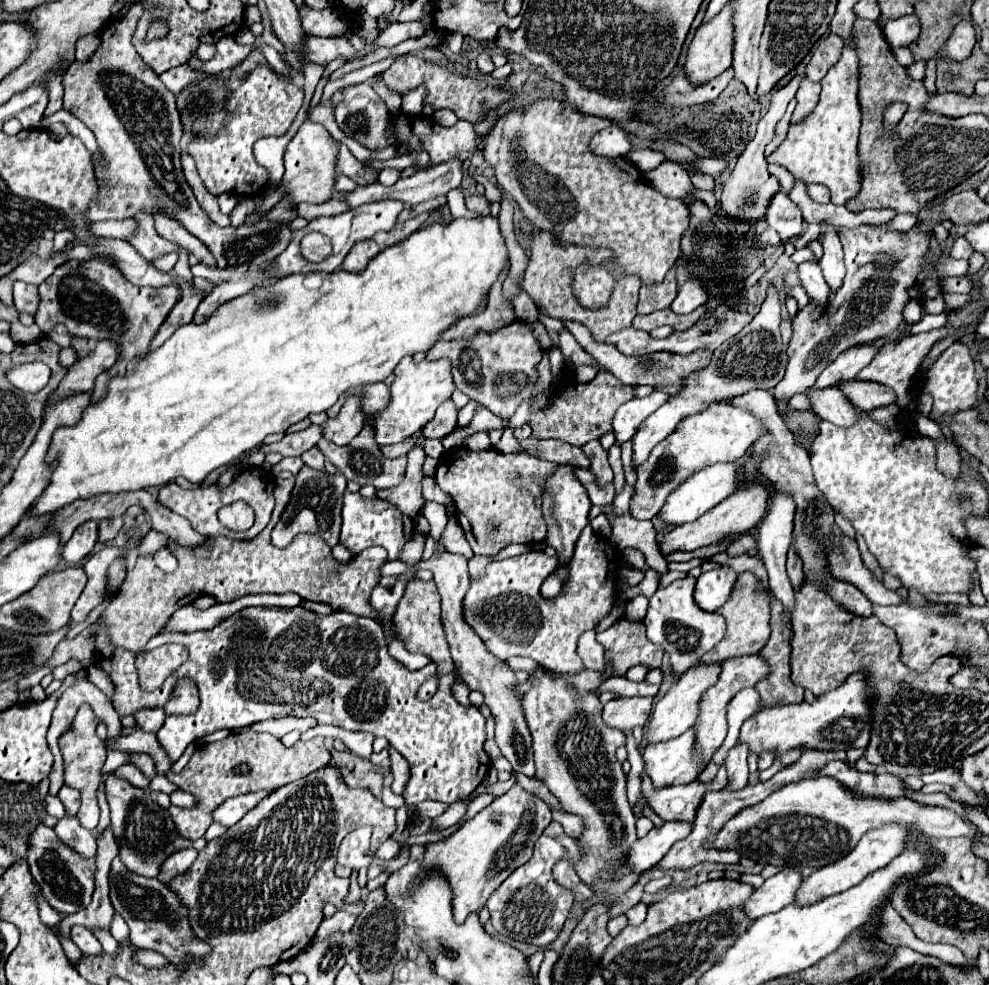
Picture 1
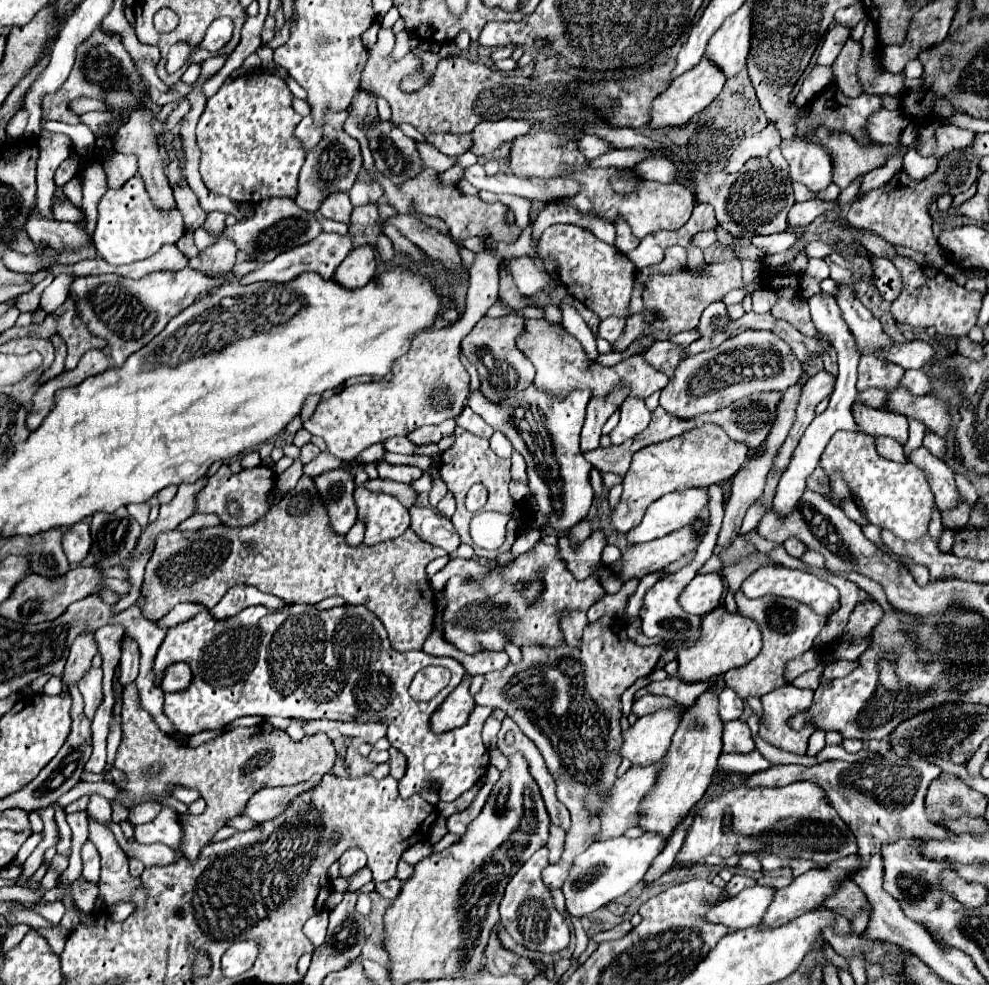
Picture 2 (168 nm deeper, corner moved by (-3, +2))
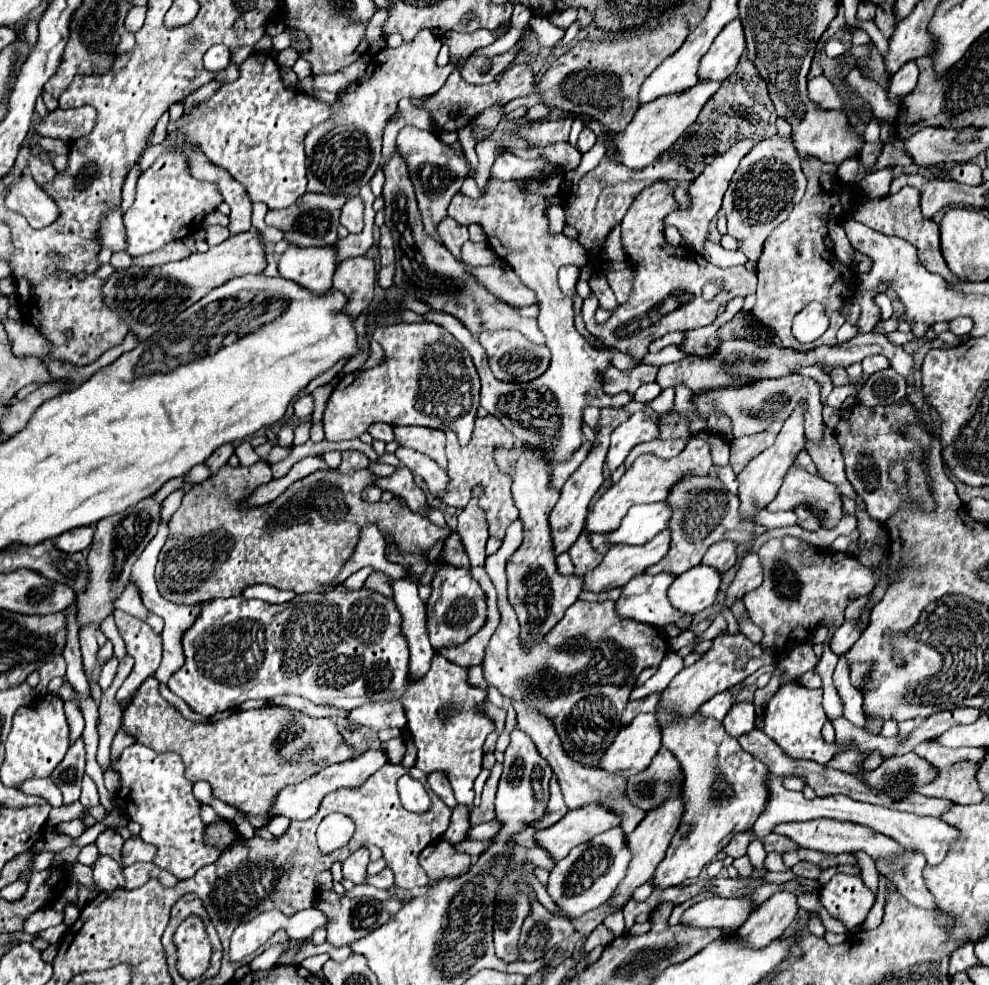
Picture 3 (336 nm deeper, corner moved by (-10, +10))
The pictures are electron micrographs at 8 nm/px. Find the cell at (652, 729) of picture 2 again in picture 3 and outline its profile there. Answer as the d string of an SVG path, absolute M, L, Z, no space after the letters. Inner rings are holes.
M642 713L628 727L622 727L618 731L616 739L612 741L608 751L604 751L596 767L608 773L620 773L624 777L636 775L644 771L652 757L658 753L662 745L660 739L662 731L656 717Z

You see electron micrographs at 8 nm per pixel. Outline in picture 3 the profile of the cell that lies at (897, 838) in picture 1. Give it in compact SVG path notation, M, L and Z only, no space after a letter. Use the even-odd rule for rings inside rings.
M780 891L772 895L768 901L764 901L736 931L736 937L742 941L748 941L750 947L766 947L772 943L772 939L778 939L786 927L794 921L798 911L796 895L788 891Z

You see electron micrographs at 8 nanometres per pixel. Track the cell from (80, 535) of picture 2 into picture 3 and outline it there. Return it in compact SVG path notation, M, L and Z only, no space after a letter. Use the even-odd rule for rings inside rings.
M80 527L80 529L72 529L62 533L60 537L54 539L56 547L60 551L68 551L68 553L76 553L76 551L84 551L86 547L90 547L94 537L94 529L92 527Z

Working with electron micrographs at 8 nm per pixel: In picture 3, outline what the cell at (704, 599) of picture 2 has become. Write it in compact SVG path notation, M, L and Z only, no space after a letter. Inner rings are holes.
M696 565L692 571L678 575L668 587L668 599L672 607L682 613L700 613L710 607L720 587L720 573L706 565Z

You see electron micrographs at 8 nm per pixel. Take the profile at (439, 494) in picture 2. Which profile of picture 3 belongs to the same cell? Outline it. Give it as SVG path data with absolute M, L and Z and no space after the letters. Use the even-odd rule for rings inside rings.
M394 427L394 441L400 447L410 447L428 455L442 469L446 469L444 439L446 435L442 431L428 429L428 427Z

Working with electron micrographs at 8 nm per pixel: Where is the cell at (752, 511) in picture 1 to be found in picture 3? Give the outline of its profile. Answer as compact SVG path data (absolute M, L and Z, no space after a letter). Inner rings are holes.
M662 531L644 545L610 547L602 563L582 577L584 591L600 593L622 587L632 577L644 573L646 567L658 563L668 553L668 545L670 545L670 533Z

